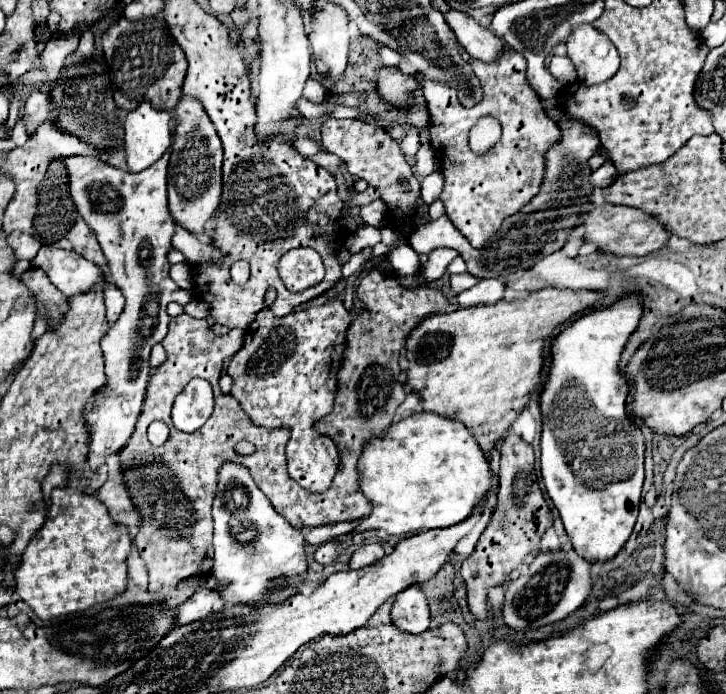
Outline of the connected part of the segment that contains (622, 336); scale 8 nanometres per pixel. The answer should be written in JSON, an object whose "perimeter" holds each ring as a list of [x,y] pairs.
{"perimeter":[[[637,290],[615,306],[587,314],[565,328],[553,342],[551,374],[541,394],[543,436],[541,436],[541,476],[545,490],[561,514],[573,550],[591,562],[609,562],[625,546],[633,532],[643,486],[643,436],[625,412],[627,382],[617,372],[617,362],[631,332],[641,318],[641,296]]]}

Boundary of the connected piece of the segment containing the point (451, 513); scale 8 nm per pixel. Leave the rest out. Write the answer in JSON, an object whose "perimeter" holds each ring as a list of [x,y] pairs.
{"perimeter":[[[417,412],[393,422],[383,436],[369,440],[359,456],[357,472],[359,486],[373,504],[373,512],[362,519],[353,532],[331,538],[317,548],[315,560],[323,566],[333,564],[343,540],[355,534],[385,530],[391,536],[403,536],[459,524],[473,512],[473,506],[497,486],[495,472],[467,428],[461,422],[433,412]]]}

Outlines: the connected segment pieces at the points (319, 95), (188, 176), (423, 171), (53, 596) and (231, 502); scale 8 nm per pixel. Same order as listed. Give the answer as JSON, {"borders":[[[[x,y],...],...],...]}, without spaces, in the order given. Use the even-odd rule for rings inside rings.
{"borders":[[[[309,78],[303,90],[303,98],[309,102],[325,102],[325,88],[315,78]]],[[[183,98],[175,110],[175,130],[173,130],[173,148],[169,158],[169,210],[173,220],[189,230],[193,236],[205,236],[205,224],[215,218],[219,208],[223,178],[221,178],[221,160],[223,146],[215,132],[215,126],[207,118],[207,112],[195,98]]],[[[423,144],[423,146],[419,148],[419,152],[417,152],[415,158],[417,158],[415,170],[417,170],[417,174],[421,174],[421,176],[427,176],[427,174],[431,174],[433,170],[439,168],[439,162],[435,160],[435,152],[431,152],[431,144]]],[[[55,488],[53,494],[51,494],[51,506],[49,506],[49,520],[45,520],[45,524],[41,526],[41,530],[31,538],[31,542],[27,544],[25,552],[23,552],[23,560],[21,560],[21,566],[19,570],[15,572],[15,592],[21,596],[21,600],[25,604],[31,606],[31,610],[41,618],[41,620],[51,620],[51,618],[61,618],[61,616],[69,616],[69,614],[75,614],[75,612],[83,612],[95,604],[101,604],[101,602],[109,602],[113,600],[115,596],[123,594],[125,588],[127,588],[127,556],[131,554],[131,538],[127,534],[127,526],[121,526],[121,524],[115,524],[109,514],[107,514],[107,508],[97,500],[93,498],[91,494],[83,494],[81,490],[77,488]]],[[[223,462],[217,474],[217,492],[213,500],[215,520],[215,566],[211,576],[221,584],[217,588],[225,604],[281,604],[299,592],[287,580],[307,578],[305,540],[283,516],[279,516],[267,496],[251,480],[251,472],[235,462]]]]}

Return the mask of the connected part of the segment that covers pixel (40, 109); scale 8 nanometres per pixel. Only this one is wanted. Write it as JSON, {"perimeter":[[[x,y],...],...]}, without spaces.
{"perimeter":[[[31,92],[25,102],[25,116],[27,116],[27,132],[31,134],[43,120],[49,118],[51,108],[51,92]]]}

